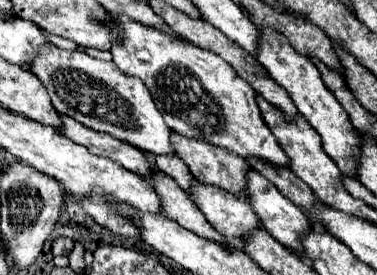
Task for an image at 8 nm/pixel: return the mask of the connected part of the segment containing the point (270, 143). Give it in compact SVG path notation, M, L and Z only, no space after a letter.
M111 16L113 24L117 24L117 28L123 30L123 42L111 48L113 54L113 62L117 64L117 68L127 74L127 76L137 76L145 82L145 86L151 92L151 98L155 102L155 106L159 108L159 112L163 114L167 126L191 140L203 140L207 144L225 148L241 158L259 158L265 160L273 166L287 166L289 158L285 156L285 152L281 152L281 146L277 144L275 136L269 132L269 126L265 124L261 110L257 106L257 92L249 86L249 82L241 80L237 76L237 72L233 70L231 64L227 64L223 58L219 58L217 54L203 50L187 40L181 38L171 38L155 28L143 26L135 20L129 20L127 16Z

